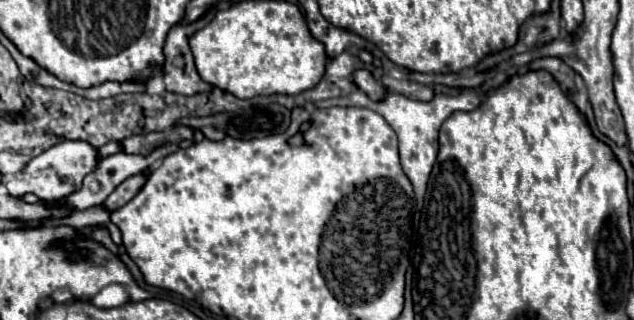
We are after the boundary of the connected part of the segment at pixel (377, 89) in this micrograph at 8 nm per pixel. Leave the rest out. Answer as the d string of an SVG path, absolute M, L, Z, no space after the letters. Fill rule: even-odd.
M366 70L354 72L354 82L356 82L356 86L358 86L364 94L368 94L368 98L372 98L374 102L382 102L382 100L384 100L386 88L384 88L378 80L374 80L374 78L370 76L370 72L366 72Z

